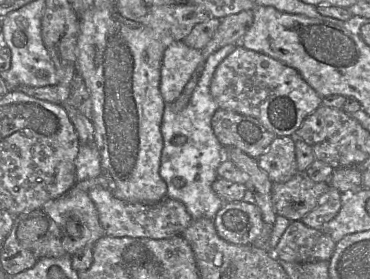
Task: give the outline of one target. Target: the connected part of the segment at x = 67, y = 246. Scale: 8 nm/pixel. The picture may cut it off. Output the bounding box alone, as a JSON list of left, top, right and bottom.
[28,185,105,259]

